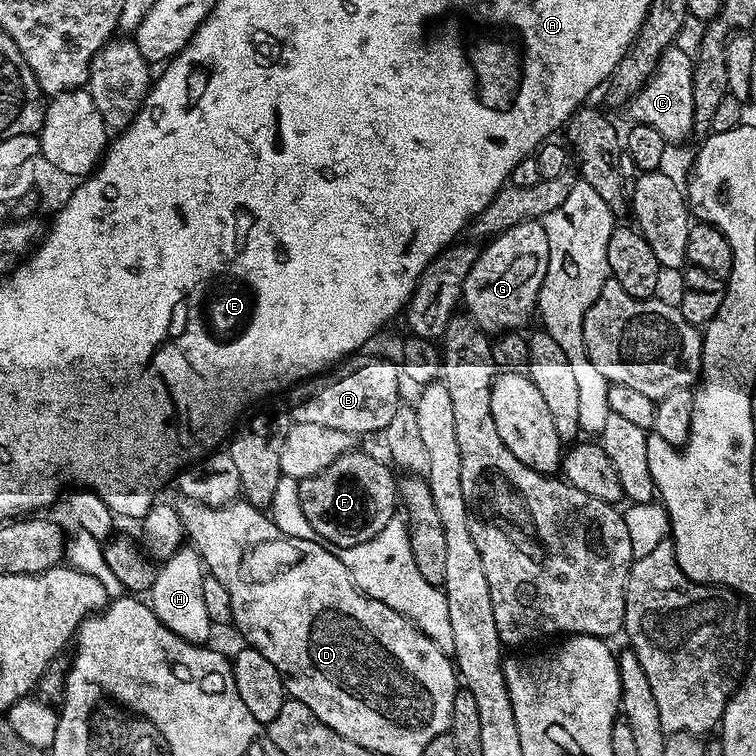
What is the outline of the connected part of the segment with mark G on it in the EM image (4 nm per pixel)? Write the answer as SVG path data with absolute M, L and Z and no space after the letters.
M526 220L491 237L477 255L462 289L462 304L472 321L489 334L523 329L540 303L542 282L550 262L550 242L539 220Z

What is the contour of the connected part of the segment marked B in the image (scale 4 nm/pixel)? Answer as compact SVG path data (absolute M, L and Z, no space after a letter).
M357 355L347 361L345 372L329 370L319 376L301 380L287 393L288 408L295 423L328 426L342 430L355 438L368 436L371 432L383 433L391 418L402 407L400 382L402 372L388 360L375 360L372 356Z

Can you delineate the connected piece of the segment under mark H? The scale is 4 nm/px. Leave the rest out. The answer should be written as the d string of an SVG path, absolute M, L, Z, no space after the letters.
M181 546L169 560L163 561L156 569L156 577L150 591L150 603L154 614L178 638L191 644L209 643L214 625L210 614L206 614L206 602L202 595L202 582L206 569L200 555L191 546Z

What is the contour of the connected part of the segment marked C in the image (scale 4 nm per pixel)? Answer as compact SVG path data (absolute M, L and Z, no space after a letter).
M676 47L667 48L662 54L662 58L658 62L658 66L654 70L654 74L646 83L638 90L638 94L634 94L632 99L626 105L629 121L632 124L645 124L646 126L654 126L654 130L658 130L658 134L662 134L662 138L669 145L680 144L688 135L693 135L696 123L694 122L694 60L693 57L682 54L682 50Z

